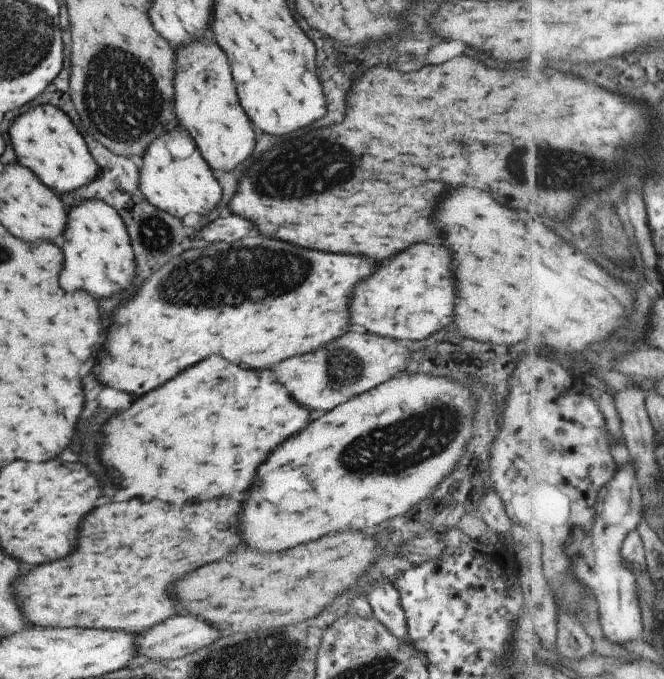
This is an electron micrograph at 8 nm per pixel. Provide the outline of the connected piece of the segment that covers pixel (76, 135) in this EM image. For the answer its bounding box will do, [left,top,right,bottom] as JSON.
[10,104,98,195]

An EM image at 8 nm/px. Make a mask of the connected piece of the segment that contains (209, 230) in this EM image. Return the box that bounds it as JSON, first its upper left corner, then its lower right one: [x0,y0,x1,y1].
[194,214,254,245]

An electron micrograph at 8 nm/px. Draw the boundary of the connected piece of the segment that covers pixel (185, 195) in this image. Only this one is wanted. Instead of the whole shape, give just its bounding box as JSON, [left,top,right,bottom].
[138,128,222,220]

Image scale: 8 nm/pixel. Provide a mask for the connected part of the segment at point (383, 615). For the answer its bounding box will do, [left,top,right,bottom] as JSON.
[366,578,409,642]

